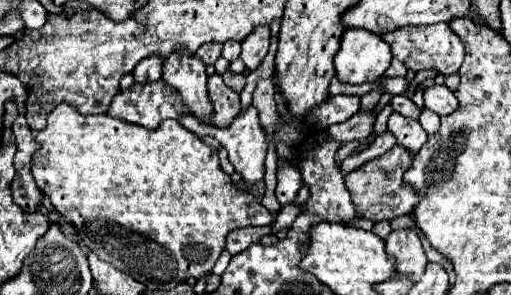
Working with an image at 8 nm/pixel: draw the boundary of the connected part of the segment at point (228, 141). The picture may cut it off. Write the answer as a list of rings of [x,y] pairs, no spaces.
[[[249,107],[243,115],[235,117],[235,121],[233,121],[229,127],[223,127],[223,129],[219,129],[219,127],[205,127],[205,125],[201,125],[201,123],[199,123],[193,115],[189,115],[189,113],[185,113],[185,115],[181,117],[181,123],[183,123],[189,131],[193,131],[195,135],[201,135],[201,137],[213,135],[213,137],[227,149],[229,161],[233,163],[235,171],[241,175],[241,179],[243,179],[245,183],[259,183],[259,181],[263,181],[267,143],[265,143],[265,133],[263,133],[263,129],[261,129],[261,123],[259,123],[257,109],[255,109],[255,107]]]

